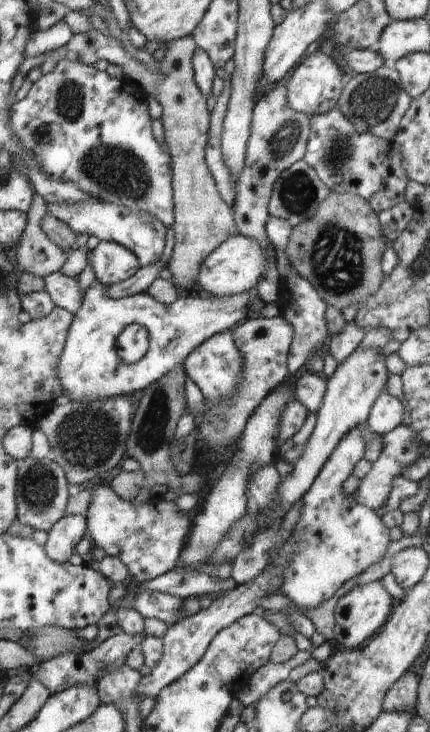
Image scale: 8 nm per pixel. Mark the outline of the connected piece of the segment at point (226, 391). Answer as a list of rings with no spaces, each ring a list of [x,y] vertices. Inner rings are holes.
[[[232,330],[207,338],[184,359],[183,365],[188,378],[198,386],[208,401],[227,401],[239,389],[243,358],[233,341]]]

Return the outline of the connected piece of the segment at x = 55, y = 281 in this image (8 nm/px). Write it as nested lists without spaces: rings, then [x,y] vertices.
[[[56,271],[46,275],[43,280],[43,290],[50,295],[56,307],[63,308],[72,314],[79,309],[84,293],[80,291],[77,277],[69,277]]]

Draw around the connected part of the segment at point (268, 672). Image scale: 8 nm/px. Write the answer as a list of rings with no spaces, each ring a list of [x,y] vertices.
[[[312,650],[299,651],[288,660],[288,662],[268,661],[266,665],[260,666],[248,681],[247,689],[238,693],[238,700],[244,707],[251,706],[258,701],[260,696],[266,694],[278,682],[289,678],[293,668],[309,660]]]

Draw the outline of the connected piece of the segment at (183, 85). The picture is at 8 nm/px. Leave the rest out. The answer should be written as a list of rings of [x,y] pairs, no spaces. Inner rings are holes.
[[[92,28],[91,30],[75,34],[68,43],[62,48],[65,50],[65,58],[72,62],[81,62],[87,65],[99,65],[101,61],[108,61],[112,64],[122,66],[124,76],[127,80],[132,80],[142,88],[142,92],[152,95],[162,105],[163,111],[161,121],[163,124],[163,131],[165,134],[165,146],[169,150],[171,156],[171,173],[173,186],[173,203],[175,221],[173,224],[175,234],[175,244],[173,254],[170,256],[167,268],[172,274],[170,282],[176,288],[184,288],[189,293],[197,292],[198,284],[197,278],[200,274],[200,269],[204,259],[225,240],[231,236],[239,234],[236,228],[233,209],[220,196],[212,173],[206,164],[205,148],[207,145],[207,132],[209,127],[209,116],[211,112],[206,107],[206,98],[196,86],[193,66],[191,63],[194,51],[197,49],[194,39],[190,36],[176,39],[167,44],[169,50],[165,54],[163,61],[160,61],[160,68],[154,73],[148,72],[144,63],[138,59],[131,57],[121,46],[120,42],[110,36],[105,36],[102,32]]]

